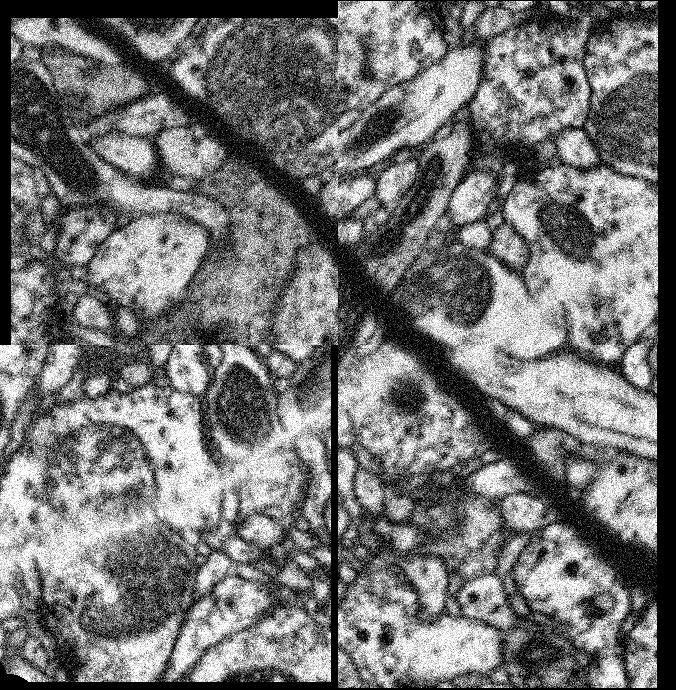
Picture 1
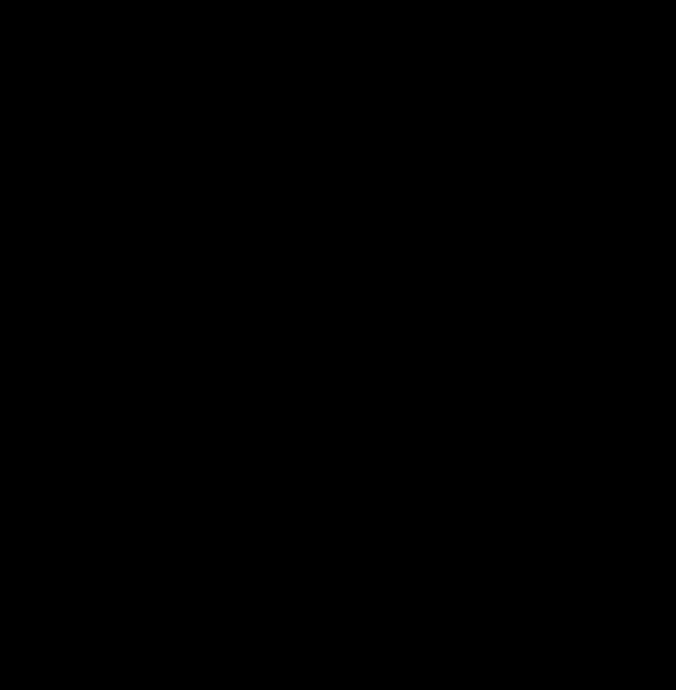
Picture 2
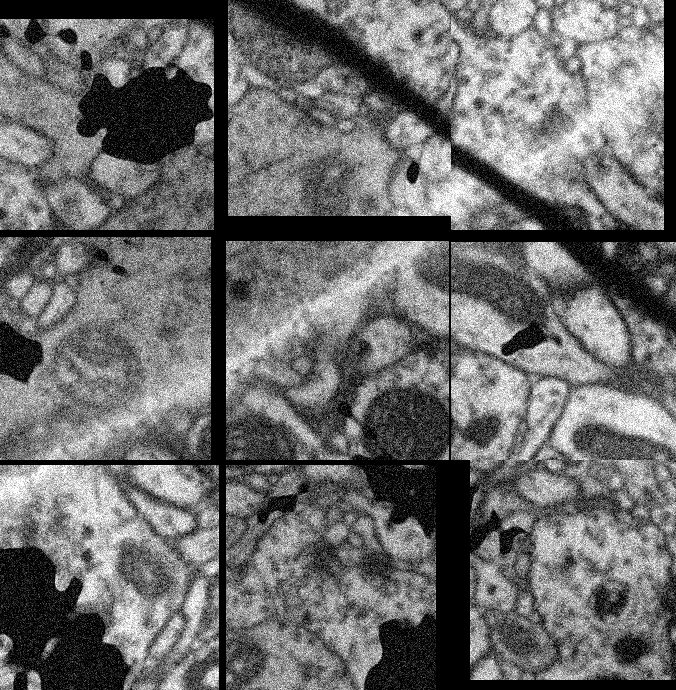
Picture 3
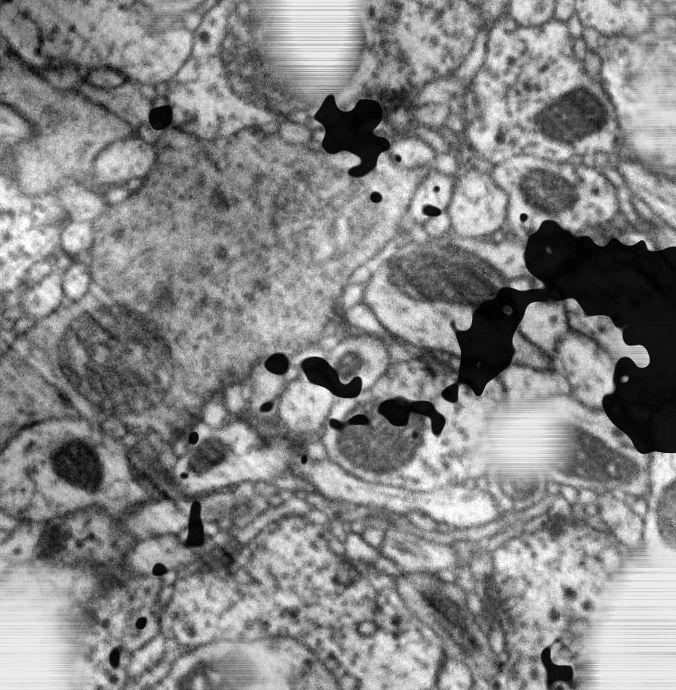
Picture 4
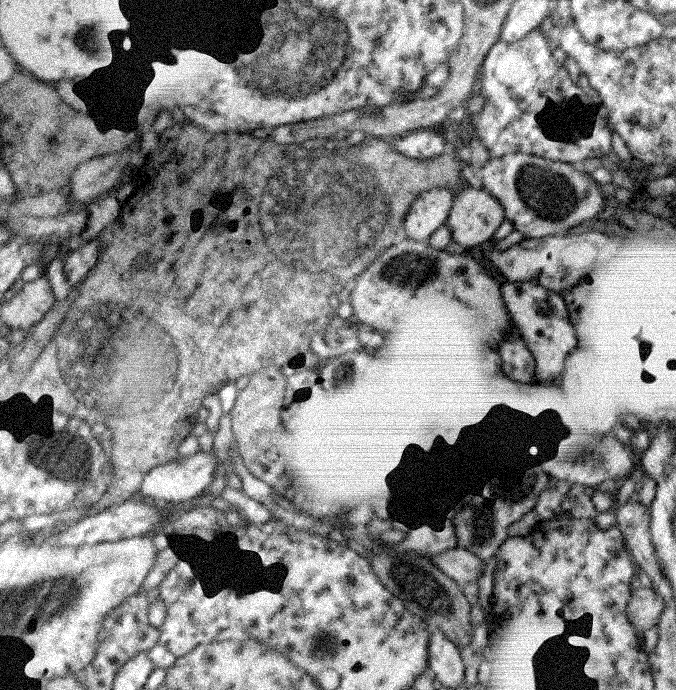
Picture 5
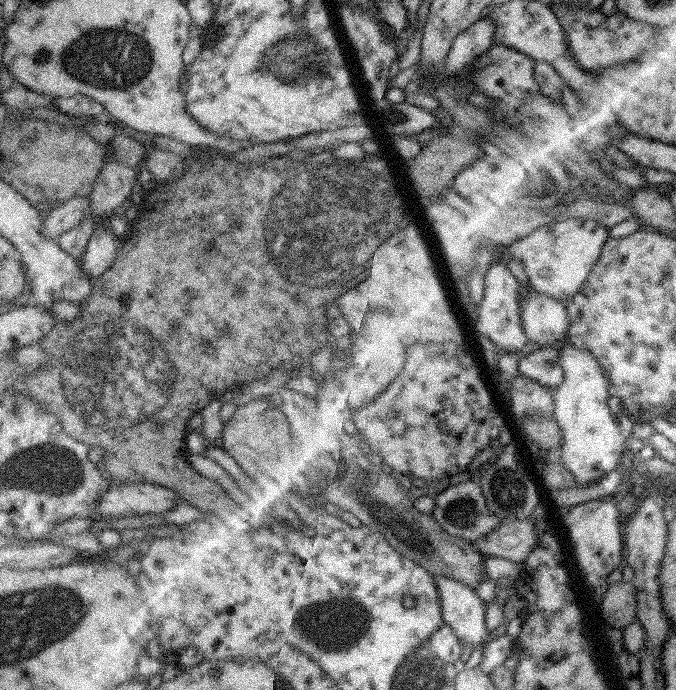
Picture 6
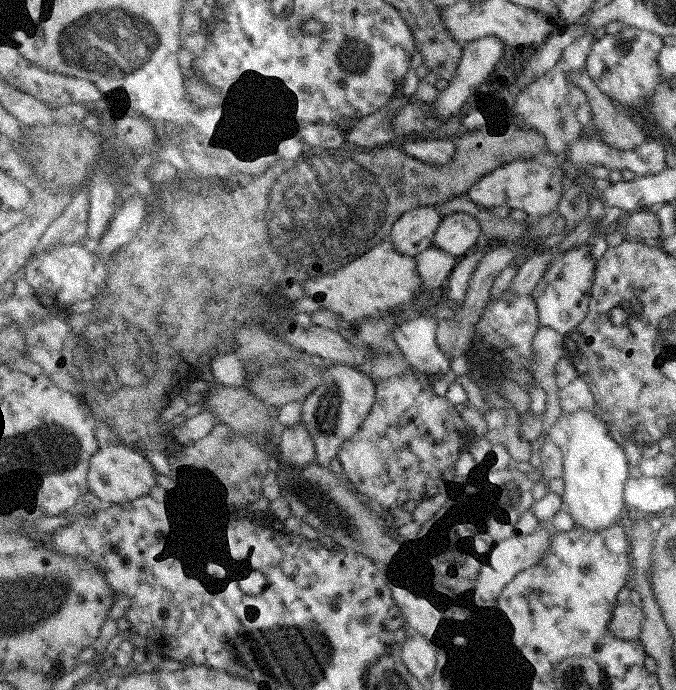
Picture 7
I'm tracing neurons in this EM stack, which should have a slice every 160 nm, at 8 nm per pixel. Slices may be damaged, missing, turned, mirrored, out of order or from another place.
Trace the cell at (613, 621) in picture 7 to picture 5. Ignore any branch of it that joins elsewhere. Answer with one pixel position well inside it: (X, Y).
(645, 610)

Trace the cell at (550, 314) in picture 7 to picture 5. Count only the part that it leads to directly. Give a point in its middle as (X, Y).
(560, 263)

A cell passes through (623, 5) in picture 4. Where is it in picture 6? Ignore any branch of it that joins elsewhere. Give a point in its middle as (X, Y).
(598, 42)

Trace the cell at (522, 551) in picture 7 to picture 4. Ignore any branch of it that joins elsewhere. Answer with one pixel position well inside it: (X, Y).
(411, 554)

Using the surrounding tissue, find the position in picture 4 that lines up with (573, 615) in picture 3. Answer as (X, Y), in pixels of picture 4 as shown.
(540, 640)

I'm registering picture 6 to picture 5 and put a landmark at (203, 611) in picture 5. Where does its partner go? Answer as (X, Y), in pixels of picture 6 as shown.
(215, 616)

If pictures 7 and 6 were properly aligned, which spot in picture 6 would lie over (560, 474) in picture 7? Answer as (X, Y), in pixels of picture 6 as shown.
(553, 460)

